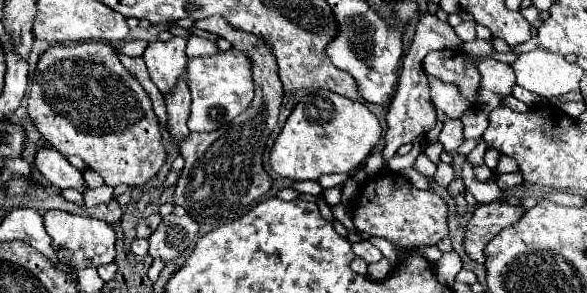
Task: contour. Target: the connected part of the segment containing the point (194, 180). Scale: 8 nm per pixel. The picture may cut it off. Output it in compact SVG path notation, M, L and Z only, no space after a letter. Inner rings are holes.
M206 17L194 23L204 31L214 31L220 37L228 39L238 51L244 51L252 59L252 79L254 79L254 99L250 107L240 113L224 129L212 133L190 133L180 145L180 155L186 165L178 177L174 191L174 205L186 209L186 213L200 225L220 227L236 217L242 217L252 209L264 193L272 187L272 177L264 169L262 157L266 141L276 127L276 119L282 103L282 83L278 79L278 65L272 51L254 35L230 27L222 17Z

